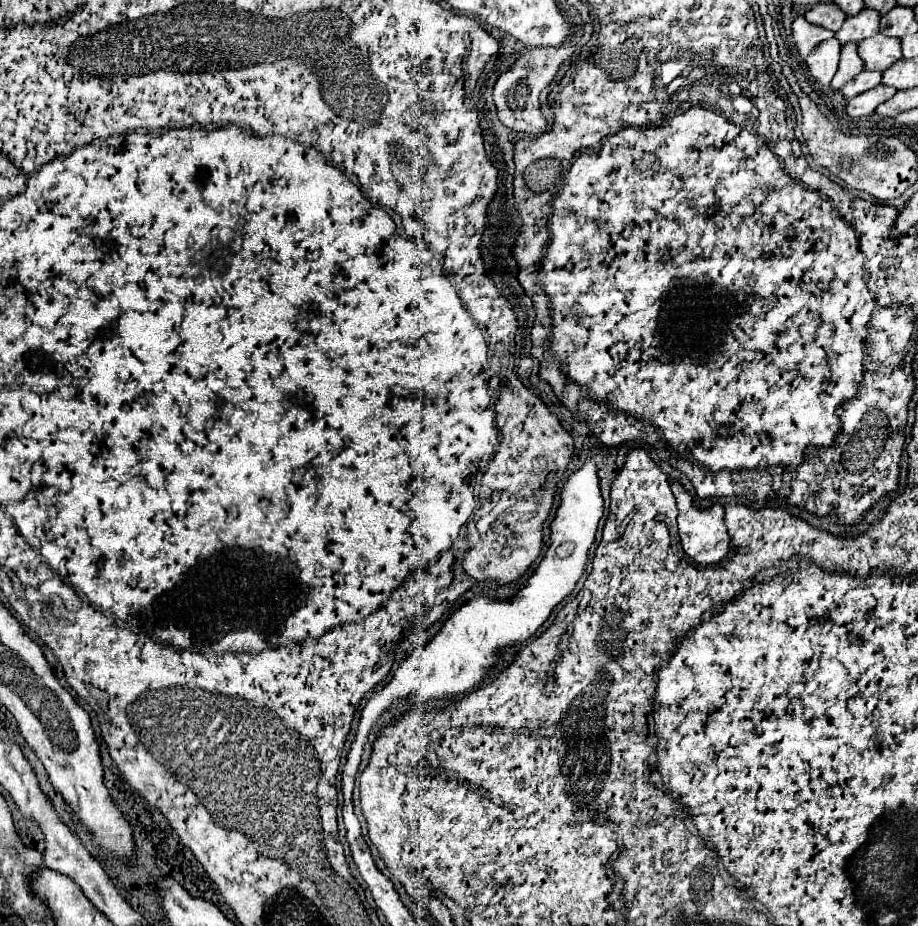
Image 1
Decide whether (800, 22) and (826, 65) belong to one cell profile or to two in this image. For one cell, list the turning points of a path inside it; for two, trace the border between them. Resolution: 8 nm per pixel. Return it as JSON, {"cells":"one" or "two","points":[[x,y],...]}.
{"cells":"two","points":[[804,58],[808,57],[810,52],[820,42],[825,42],[835,37]]}

